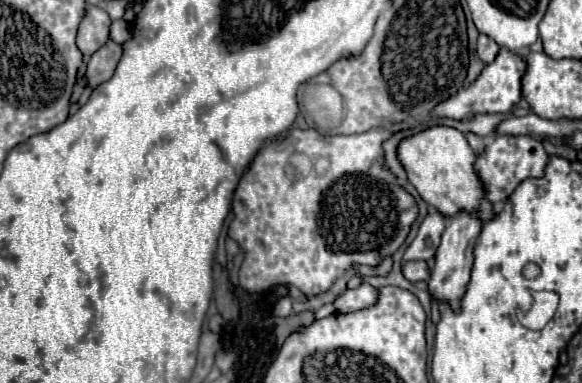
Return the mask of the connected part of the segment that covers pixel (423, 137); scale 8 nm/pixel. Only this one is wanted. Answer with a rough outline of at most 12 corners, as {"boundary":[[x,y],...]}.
{"boundary":[[453,127],[399,145],[423,201],[443,217],[497,211],[477,155]]}

